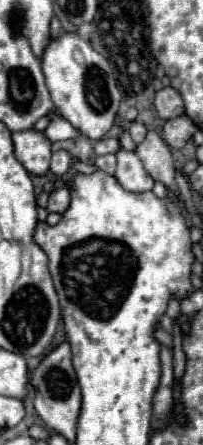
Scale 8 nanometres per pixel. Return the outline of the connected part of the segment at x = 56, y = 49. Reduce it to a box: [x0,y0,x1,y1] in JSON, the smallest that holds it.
[42,33,120,139]

